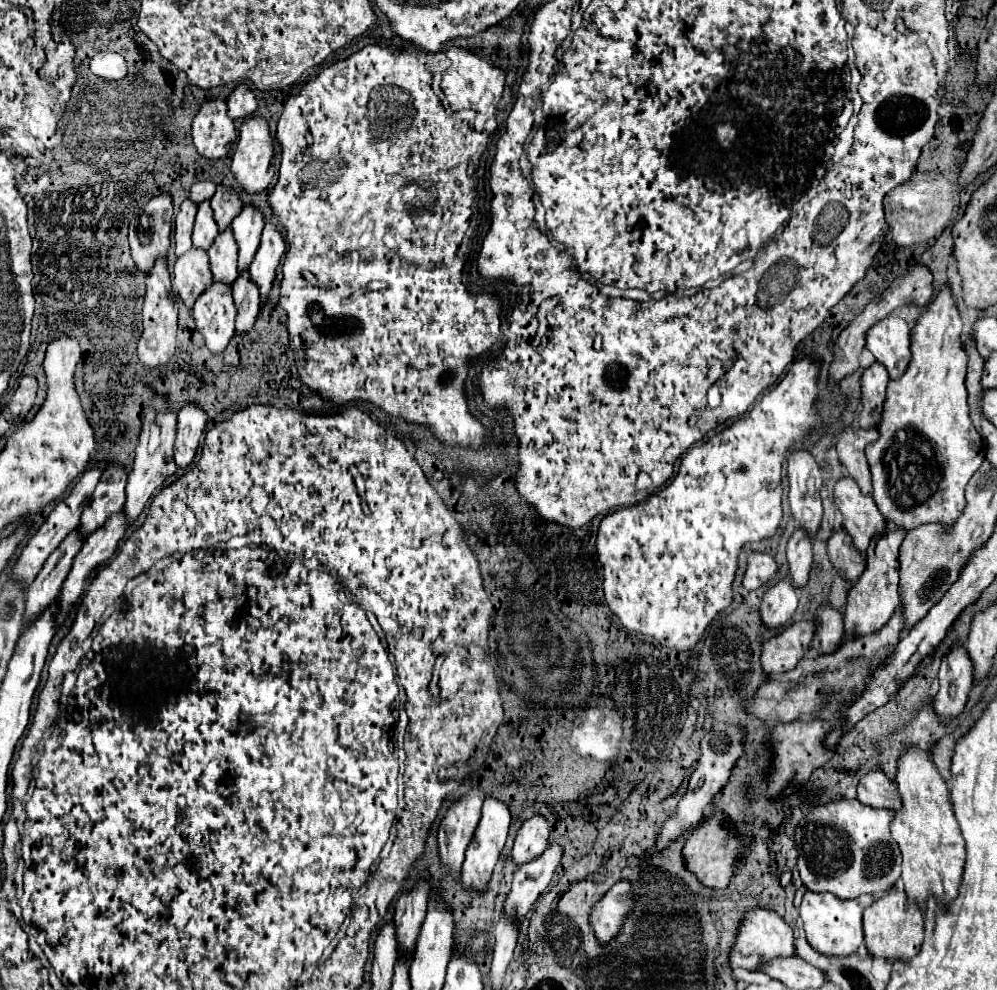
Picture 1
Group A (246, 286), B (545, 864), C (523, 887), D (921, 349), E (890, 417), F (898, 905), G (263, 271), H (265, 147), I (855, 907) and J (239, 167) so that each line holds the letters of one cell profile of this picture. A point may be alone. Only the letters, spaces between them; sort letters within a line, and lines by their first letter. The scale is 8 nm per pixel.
A
B C
D E
F
G
H J
I

